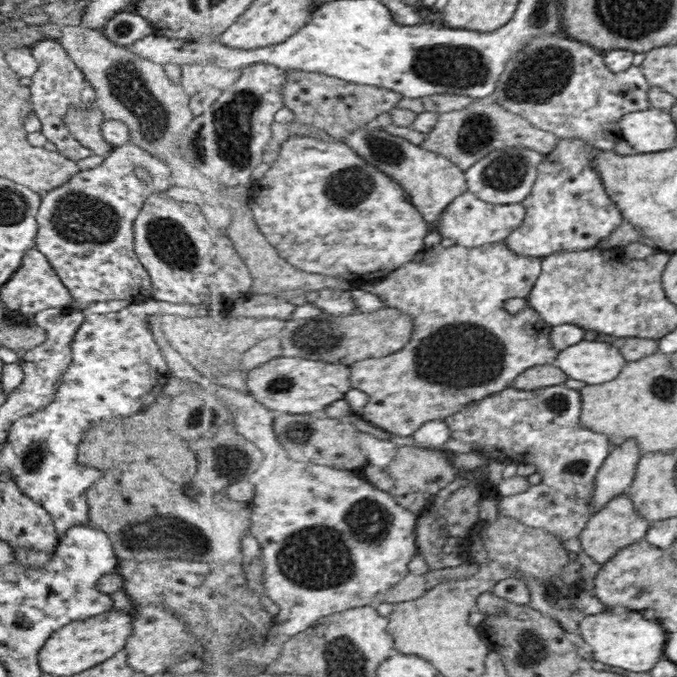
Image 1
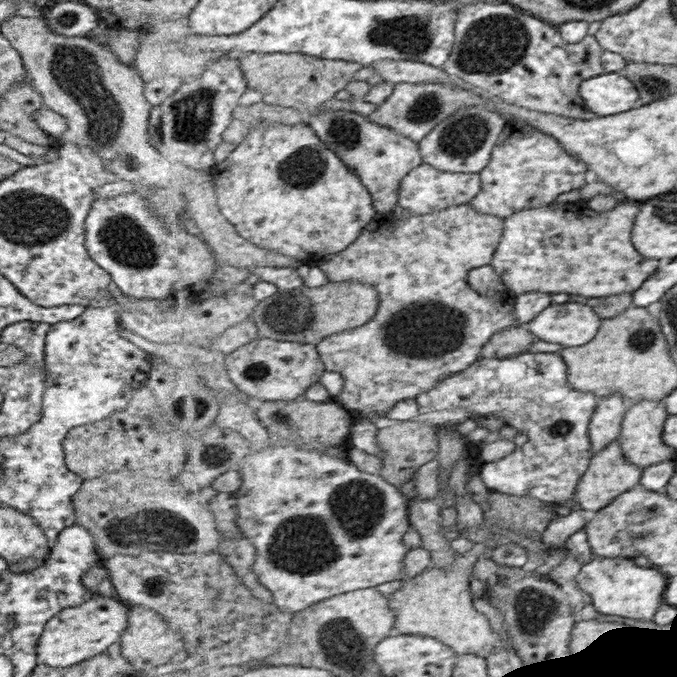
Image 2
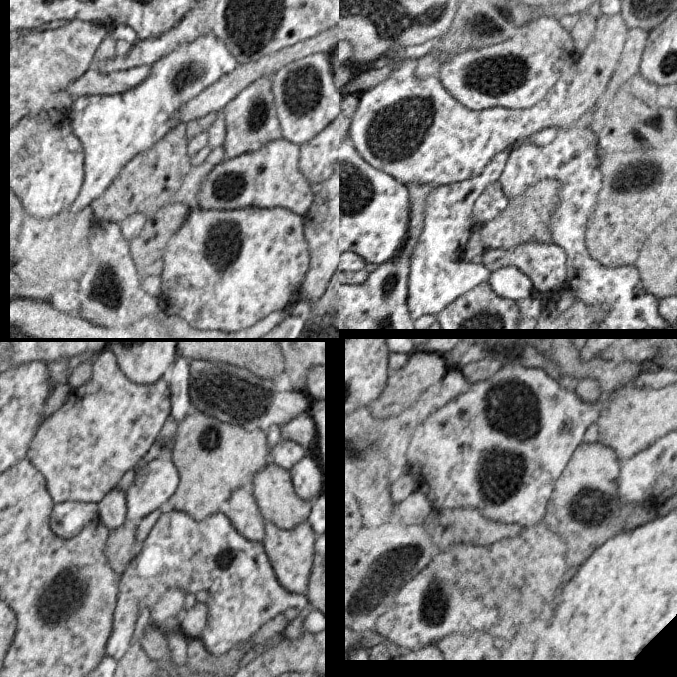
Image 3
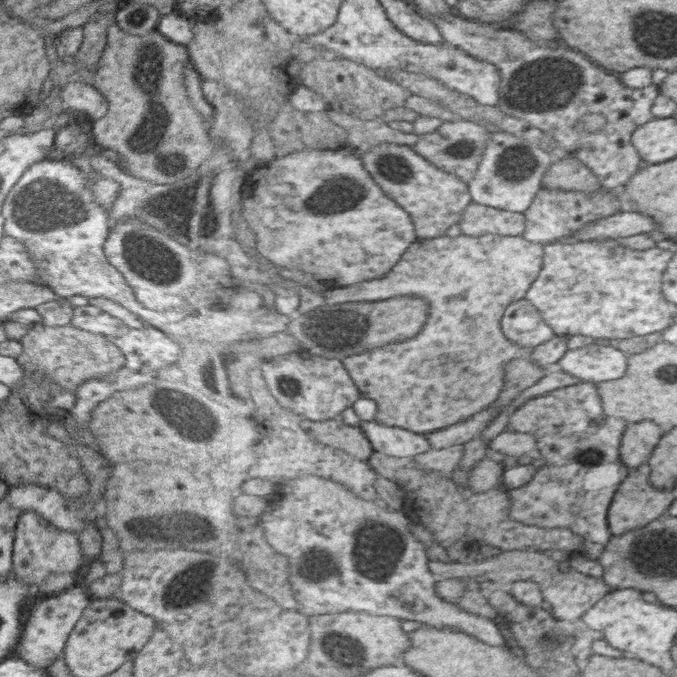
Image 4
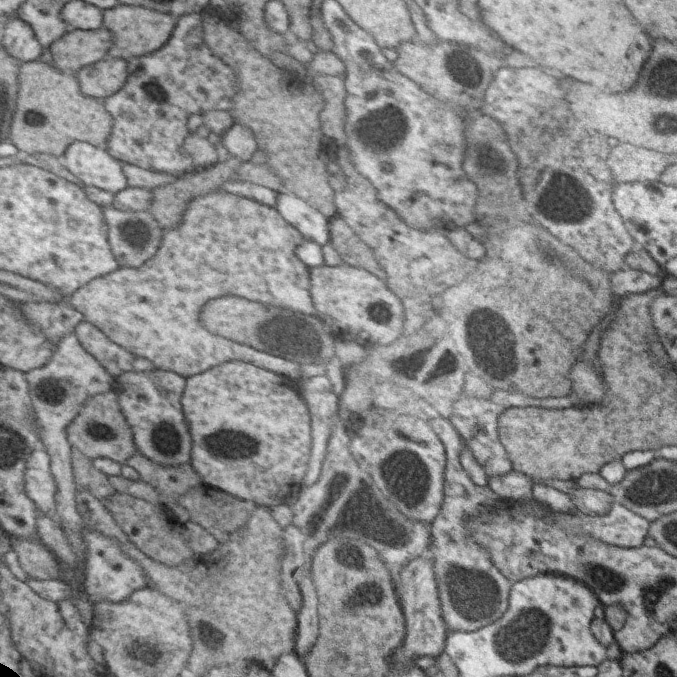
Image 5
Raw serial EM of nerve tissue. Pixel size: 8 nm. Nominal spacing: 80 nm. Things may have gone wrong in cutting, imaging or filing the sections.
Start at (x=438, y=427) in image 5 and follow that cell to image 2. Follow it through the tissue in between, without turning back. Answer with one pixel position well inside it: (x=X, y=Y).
(x=32, y=224)

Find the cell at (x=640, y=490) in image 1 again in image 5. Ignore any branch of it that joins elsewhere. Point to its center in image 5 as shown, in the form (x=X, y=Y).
(x=73, y=48)

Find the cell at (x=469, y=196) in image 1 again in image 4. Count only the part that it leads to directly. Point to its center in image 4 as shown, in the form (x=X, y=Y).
(x=479, y=220)

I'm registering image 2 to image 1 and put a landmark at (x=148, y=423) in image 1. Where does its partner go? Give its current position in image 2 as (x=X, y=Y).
(x=133, y=426)

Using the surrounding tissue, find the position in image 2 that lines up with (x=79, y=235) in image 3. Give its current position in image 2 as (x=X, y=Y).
(x=211, y=61)

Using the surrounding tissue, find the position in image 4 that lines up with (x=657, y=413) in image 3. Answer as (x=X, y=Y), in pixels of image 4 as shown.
(x=464, y=661)

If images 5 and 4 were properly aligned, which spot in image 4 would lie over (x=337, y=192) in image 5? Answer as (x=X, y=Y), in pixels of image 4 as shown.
(x=379, y=479)

